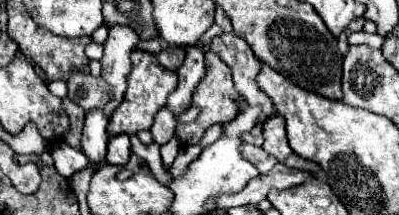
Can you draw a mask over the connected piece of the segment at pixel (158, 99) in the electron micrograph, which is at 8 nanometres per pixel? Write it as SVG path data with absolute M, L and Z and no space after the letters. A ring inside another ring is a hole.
M133 51L131 63L133 63L133 67L131 67L131 73L127 77L129 87L125 91L125 99L109 118L107 128L109 136L119 135L119 133L133 135L133 133L139 133L143 129L149 129L155 113L163 107L163 101L167 101L167 95L177 85L177 73L163 69L161 63L157 61L157 57L147 53L147 51Z

